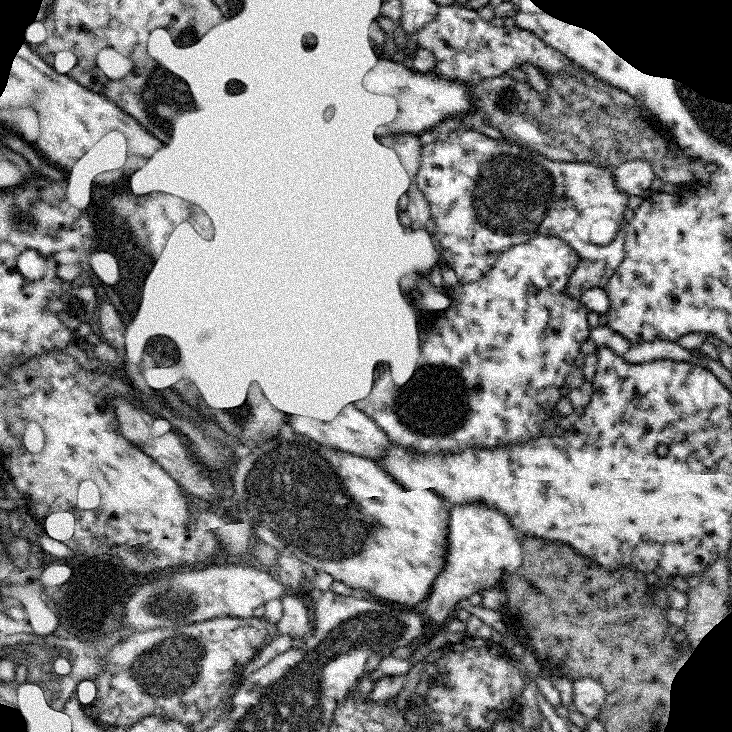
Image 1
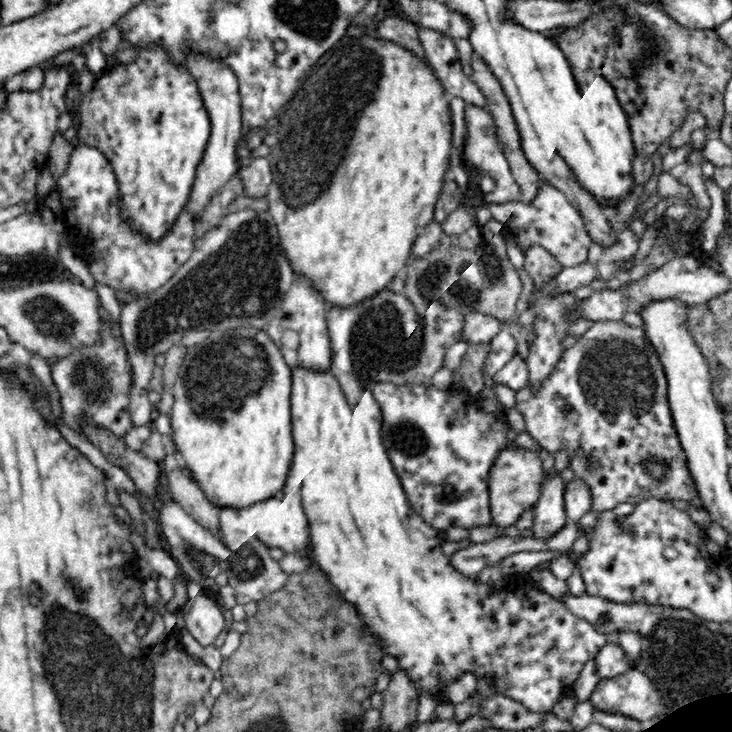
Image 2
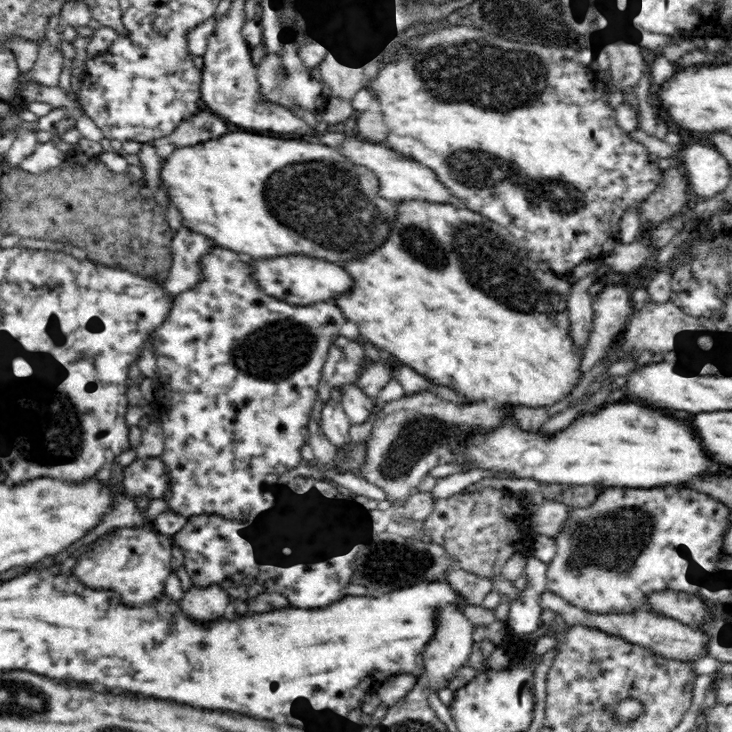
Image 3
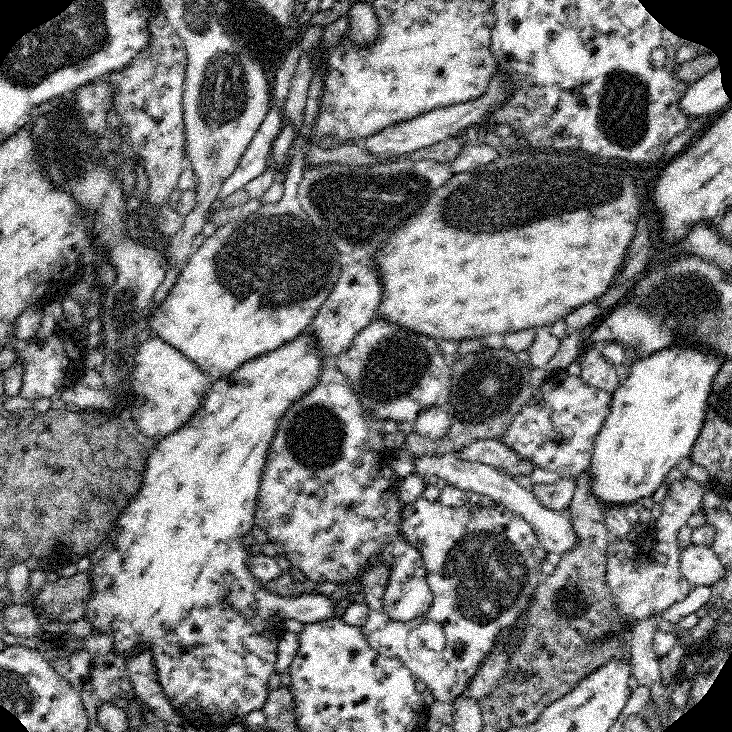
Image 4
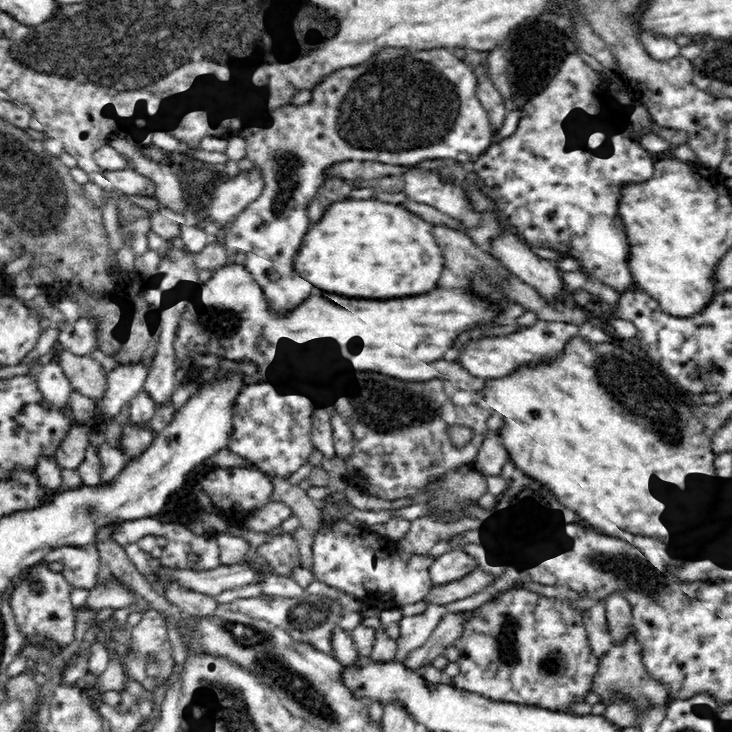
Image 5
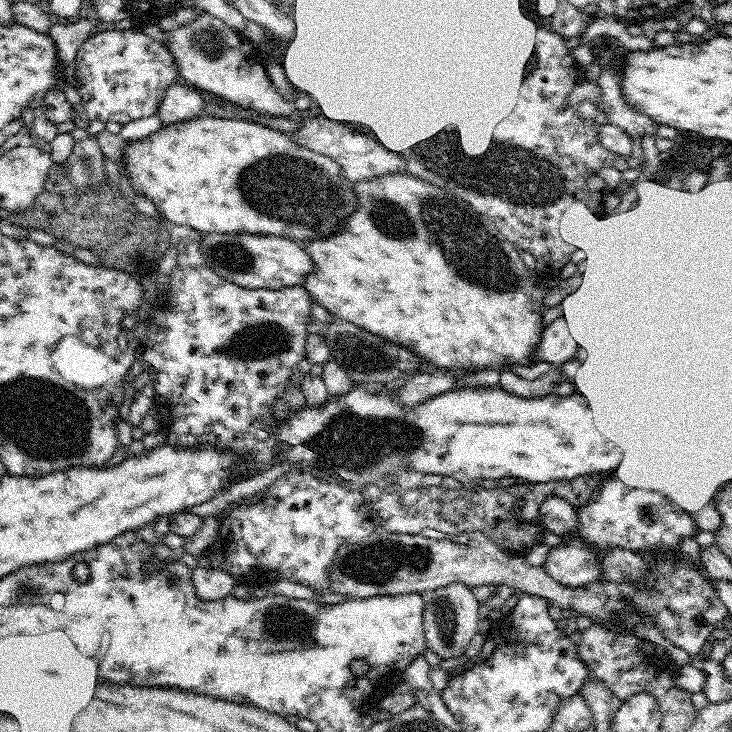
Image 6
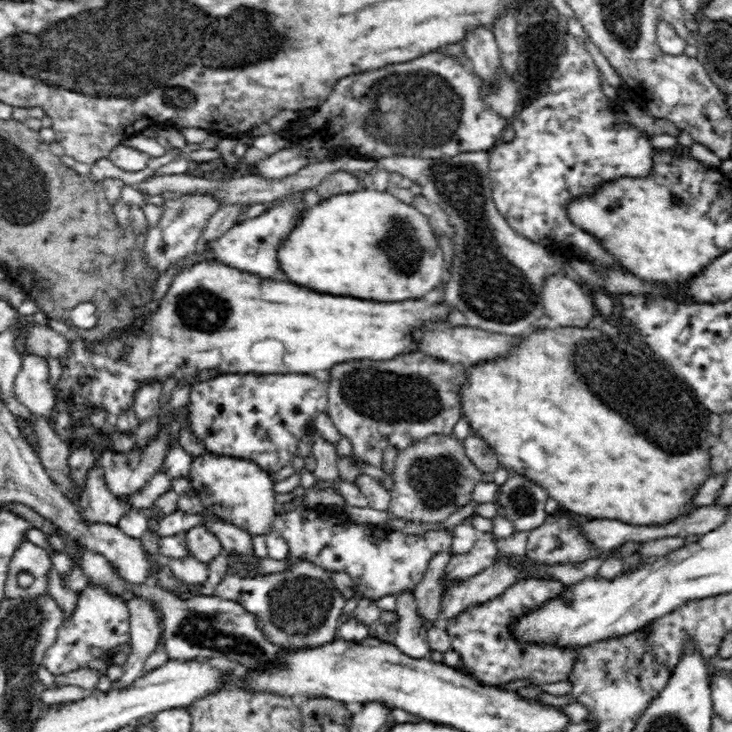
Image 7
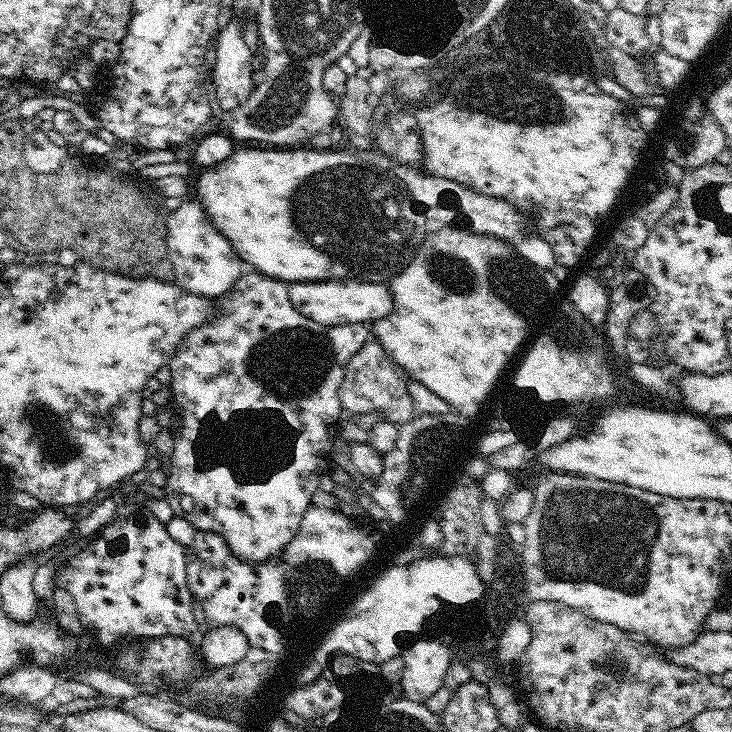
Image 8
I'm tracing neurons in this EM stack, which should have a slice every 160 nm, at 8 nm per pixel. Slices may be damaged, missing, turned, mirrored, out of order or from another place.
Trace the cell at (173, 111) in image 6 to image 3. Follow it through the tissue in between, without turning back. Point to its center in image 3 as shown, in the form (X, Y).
(205, 125)

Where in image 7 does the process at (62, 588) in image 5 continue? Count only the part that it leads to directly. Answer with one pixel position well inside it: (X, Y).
(33, 559)

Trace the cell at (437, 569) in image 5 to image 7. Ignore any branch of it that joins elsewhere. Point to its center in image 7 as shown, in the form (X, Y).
(429, 592)

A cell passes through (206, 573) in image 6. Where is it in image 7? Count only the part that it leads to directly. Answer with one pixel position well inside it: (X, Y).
(174, 726)

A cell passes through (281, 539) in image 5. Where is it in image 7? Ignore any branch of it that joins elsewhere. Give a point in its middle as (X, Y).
(381, 562)

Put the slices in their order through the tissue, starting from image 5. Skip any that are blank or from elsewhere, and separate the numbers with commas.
5, 7, 2, 4, 1, 8, 3, 6

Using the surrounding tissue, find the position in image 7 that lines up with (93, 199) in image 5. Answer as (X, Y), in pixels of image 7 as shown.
(82, 191)

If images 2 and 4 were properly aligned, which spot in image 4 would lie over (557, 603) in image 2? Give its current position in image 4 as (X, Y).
(273, 660)

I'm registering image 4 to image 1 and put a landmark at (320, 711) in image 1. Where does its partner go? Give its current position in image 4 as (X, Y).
(59, 194)

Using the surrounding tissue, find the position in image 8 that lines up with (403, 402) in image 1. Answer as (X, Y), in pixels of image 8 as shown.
(319, 361)

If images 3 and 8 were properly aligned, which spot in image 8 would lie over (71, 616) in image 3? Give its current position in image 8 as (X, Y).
(83, 624)

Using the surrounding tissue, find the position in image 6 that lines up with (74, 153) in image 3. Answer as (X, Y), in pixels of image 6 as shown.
(65, 148)

